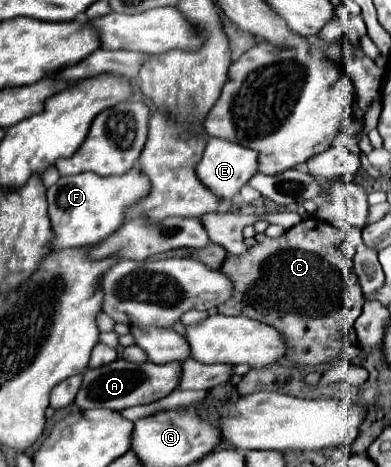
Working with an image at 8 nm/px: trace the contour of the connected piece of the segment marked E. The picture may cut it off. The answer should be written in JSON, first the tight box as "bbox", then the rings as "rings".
{"bbox":[195,139,257,207],"rings":[[[209,139],[205,153],[201,157],[201,161],[195,167],[195,173],[199,177],[199,181],[209,187],[221,201],[231,203],[233,207],[239,207],[239,191],[245,183],[249,183],[249,179],[257,173],[257,153],[241,147],[237,143],[225,141],[225,139]]]}

